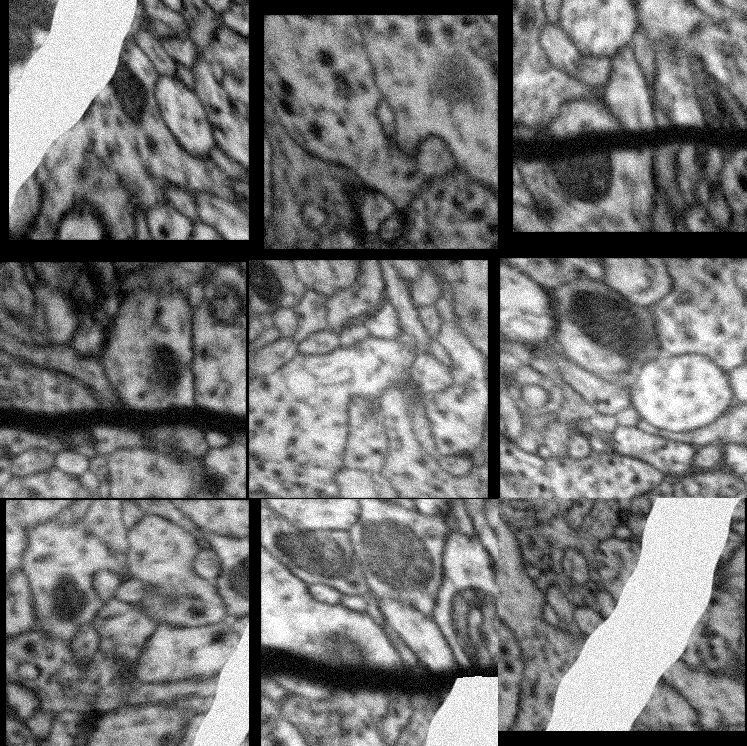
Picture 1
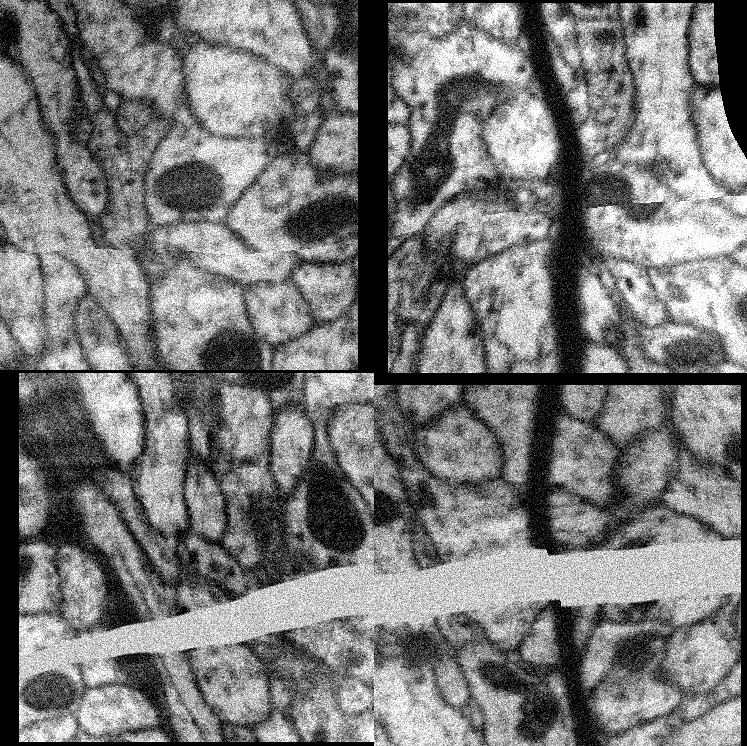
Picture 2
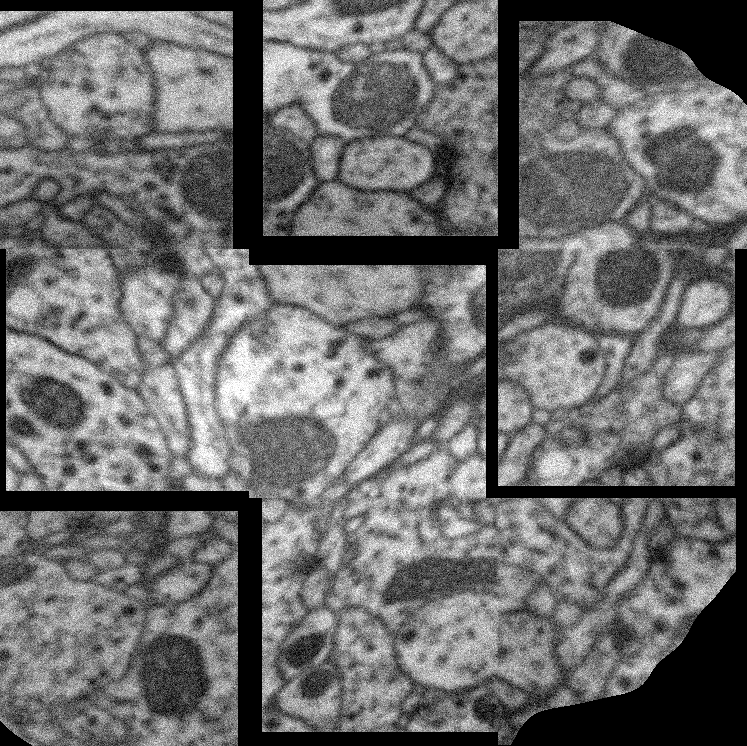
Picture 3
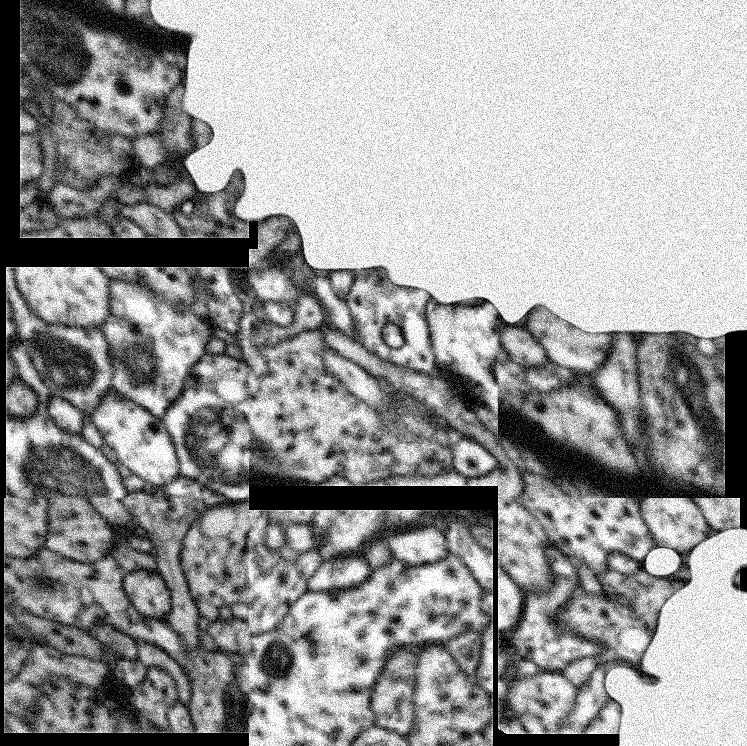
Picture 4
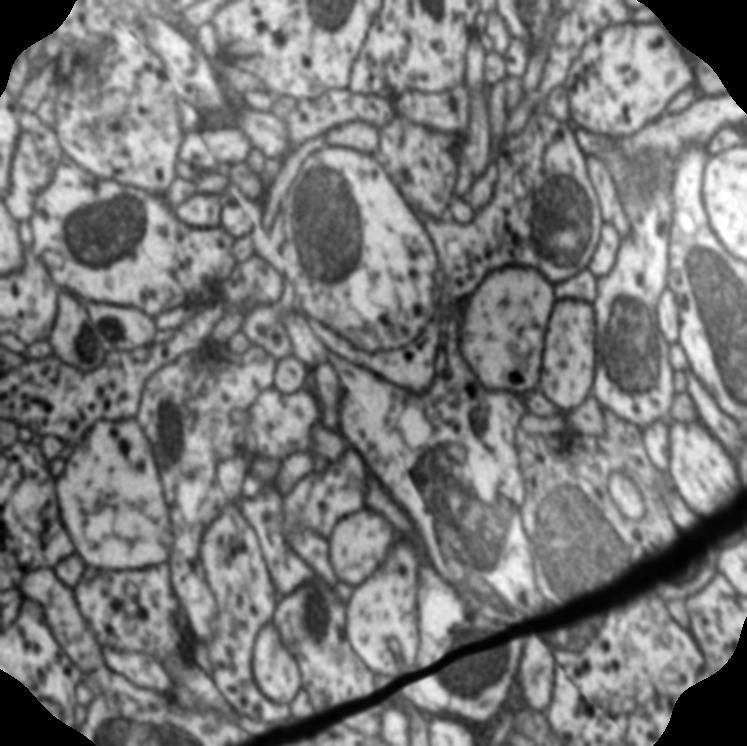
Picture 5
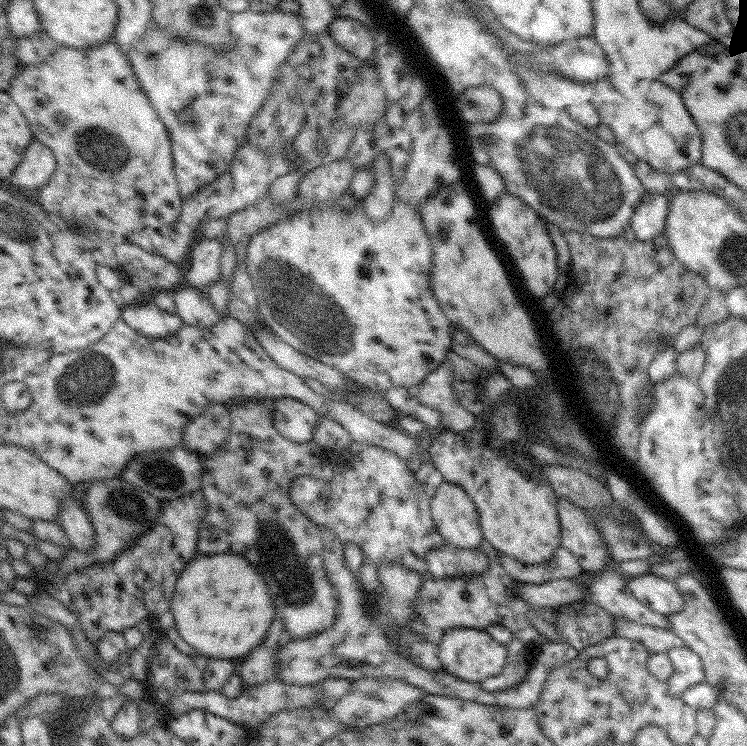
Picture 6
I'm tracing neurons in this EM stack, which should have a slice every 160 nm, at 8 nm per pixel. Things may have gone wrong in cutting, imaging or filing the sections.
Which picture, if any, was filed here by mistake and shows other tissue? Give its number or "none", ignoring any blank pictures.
2

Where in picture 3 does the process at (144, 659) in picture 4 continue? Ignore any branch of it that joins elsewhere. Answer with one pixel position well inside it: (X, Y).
(686, 376)

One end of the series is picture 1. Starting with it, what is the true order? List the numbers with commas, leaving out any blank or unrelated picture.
1, 4, 6, 3, 5

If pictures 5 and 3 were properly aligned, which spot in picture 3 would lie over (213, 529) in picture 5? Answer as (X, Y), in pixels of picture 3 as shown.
(492, 539)

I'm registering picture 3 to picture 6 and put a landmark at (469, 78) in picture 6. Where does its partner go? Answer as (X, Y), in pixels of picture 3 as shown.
(286, 67)

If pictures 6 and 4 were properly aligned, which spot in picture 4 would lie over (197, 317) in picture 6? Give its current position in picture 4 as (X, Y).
(407, 560)

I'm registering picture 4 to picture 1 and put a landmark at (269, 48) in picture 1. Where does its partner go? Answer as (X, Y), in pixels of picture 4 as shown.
(73, 40)

